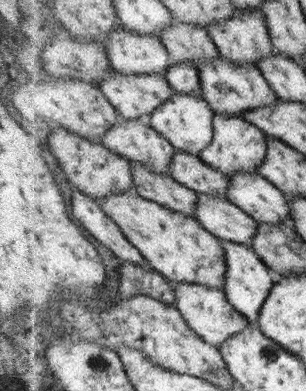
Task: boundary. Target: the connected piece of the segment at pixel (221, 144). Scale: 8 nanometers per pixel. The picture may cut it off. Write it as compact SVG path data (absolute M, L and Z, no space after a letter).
M218 113L215 117L215 139L210 148L204 150L200 157L210 166L222 170L233 177L243 171L258 171L266 162L269 152L269 137L264 130L248 121L244 116Z

